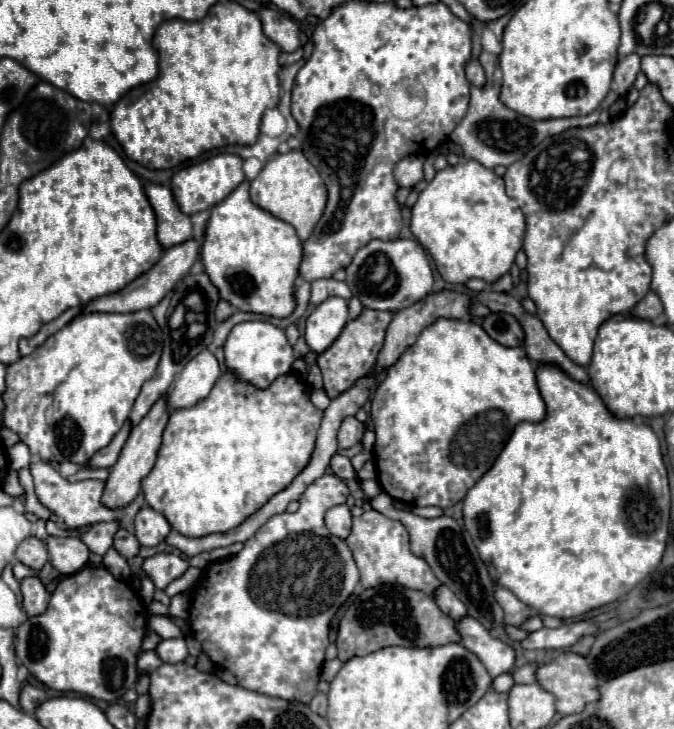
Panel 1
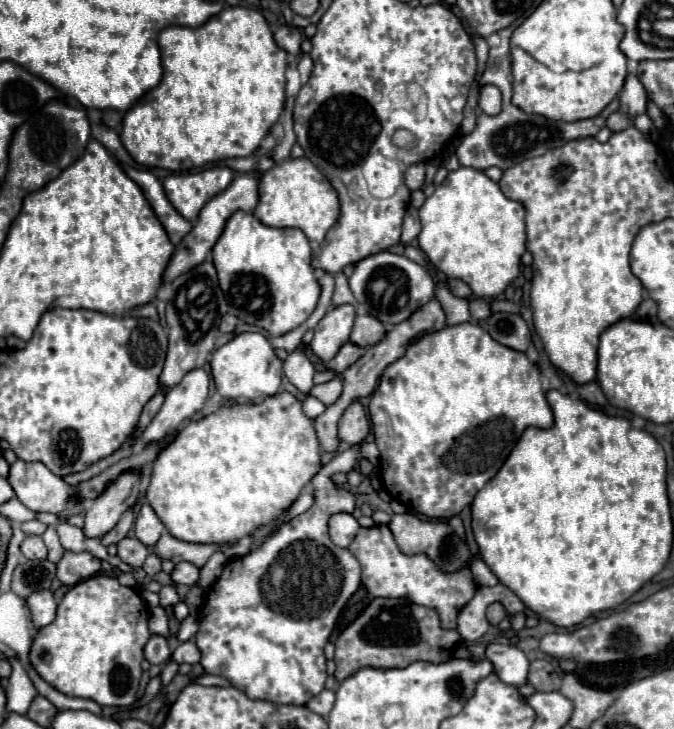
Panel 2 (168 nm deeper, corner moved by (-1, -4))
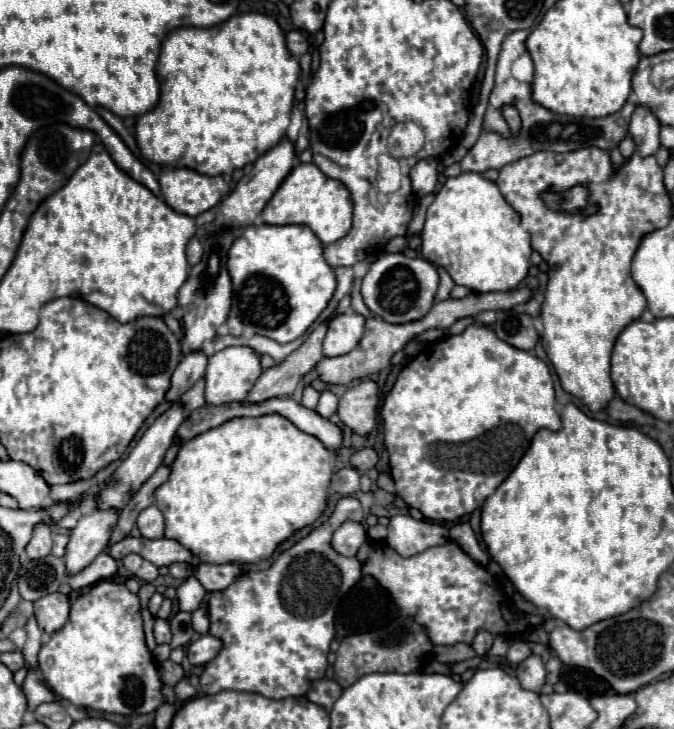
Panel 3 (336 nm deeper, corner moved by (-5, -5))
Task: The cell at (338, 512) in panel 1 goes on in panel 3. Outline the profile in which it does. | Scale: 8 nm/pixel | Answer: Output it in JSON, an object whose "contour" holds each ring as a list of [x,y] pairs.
{"contour":[[[345,521],[335,533],[333,533],[333,549],[345,557],[355,557],[359,547],[367,541],[367,531],[361,523]]]}

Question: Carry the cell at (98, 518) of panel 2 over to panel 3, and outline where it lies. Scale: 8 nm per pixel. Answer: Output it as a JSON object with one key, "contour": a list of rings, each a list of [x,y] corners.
{"contour":[[[95,511],[79,519],[77,527],[71,529],[69,543],[65,547],[65,571],[75,575],[85,569],[107,545],[117,523],[117,511]]]}

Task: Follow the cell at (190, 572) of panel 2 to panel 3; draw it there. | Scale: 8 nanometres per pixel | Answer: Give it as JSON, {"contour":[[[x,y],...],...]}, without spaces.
{"contour":[[[197,563],[195,569],[193,569],[193,575],[201,581],[201,585],[207,591],[223,591],[237,577],[245,575],[245,569],[241,565],[209,565],[209,563]]]}

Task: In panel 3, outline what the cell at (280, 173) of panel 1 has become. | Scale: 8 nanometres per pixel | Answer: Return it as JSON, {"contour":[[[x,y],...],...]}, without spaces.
{"contour":[[[301,163],[287,175],[287,179],[275,191],[271,201],[265,205],[265,209],[261,211],[261,221],[269,225],[291,225],[291,223],[307,225],[321,239],[323,245],[331,245],[333,241],[349,233],[351,211],[353,211],[351,195],[341,181],[327,177],[313,163]]]}

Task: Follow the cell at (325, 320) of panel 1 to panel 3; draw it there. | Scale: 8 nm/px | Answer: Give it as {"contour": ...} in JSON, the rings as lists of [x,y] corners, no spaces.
{"contour":[[[345,311],[337,315],[329,323],[329,331],[323,341],[323,355],[325,357],[339,357],[355,349],[365,329],[365,317],[355,311]]]}

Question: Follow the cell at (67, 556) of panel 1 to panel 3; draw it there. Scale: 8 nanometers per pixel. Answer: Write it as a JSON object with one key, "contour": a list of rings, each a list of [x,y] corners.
{"contour":[[[101,553],[95,557],[95,561],[91,565],[87,565],[83,571],[79,571],[77,575],[69,575],[67,577],[67,583],[73,587],[73,589],[83,589],[83,587],[91,587],[99,581],[105,581],[105,579],[111,579],[113,575],[117,573],[117,563],[111,555],[107,553]]]}

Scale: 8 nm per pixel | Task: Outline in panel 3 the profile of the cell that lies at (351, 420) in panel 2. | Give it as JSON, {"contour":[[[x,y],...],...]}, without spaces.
{"contour":[[[361,381],[347,389],[339,399],[339,417],[359,435],[367,435],[377,425],[379,385],[375,381]]]}

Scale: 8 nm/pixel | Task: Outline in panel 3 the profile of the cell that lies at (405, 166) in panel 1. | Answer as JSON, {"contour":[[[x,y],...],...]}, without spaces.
{"contour":[[[429,157],[429,159],[417,161],[417,165],[411,169],[411,183],[413,183],[413,191],[417,193],[417,197],[425,197],[435,189],[437,165],[439,161],[435,157]]]}

